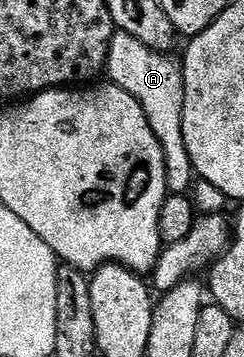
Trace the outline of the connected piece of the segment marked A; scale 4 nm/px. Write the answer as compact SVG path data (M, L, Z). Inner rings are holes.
M116 30L109 45L105 75L110 82L125 89L125 93L129 93L141 105L149 121L149 129L153 129L153 137L161 141L161 149L165 153L168 192L172 195L186 195L192 190L191 182L196 182L197 176L189 161L189 149L185 149L183 65L178 58L171 58L175 57L149 49L149 45L141 45L137 37L129 37L129 33Z

